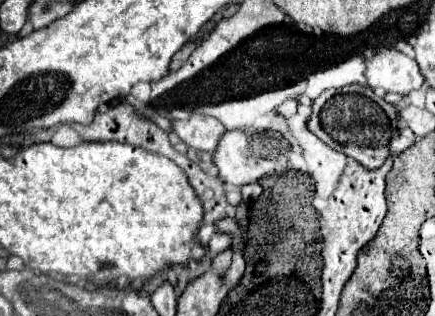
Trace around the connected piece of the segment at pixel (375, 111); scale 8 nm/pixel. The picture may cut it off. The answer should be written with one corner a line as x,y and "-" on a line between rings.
345,85
339,87
339,93
331,93
331,97
323,97
323,105
319,105
319,121
307,121
307,127
313,135
323,129
323,143
331,149
353,157
363,167
377,169
389,157
389,141
391,141
391,115
385,109
383,101
377,101
371,87
365,85

